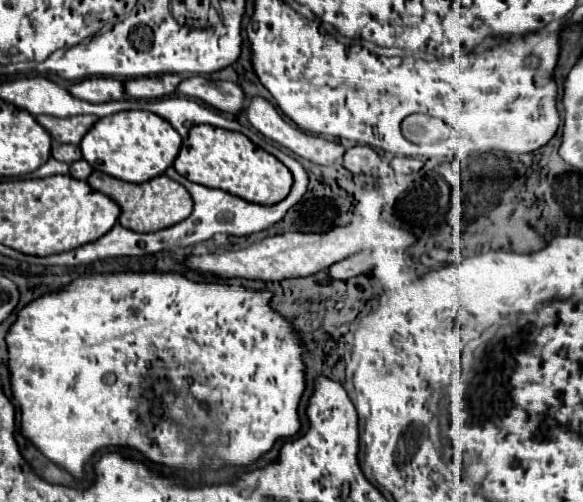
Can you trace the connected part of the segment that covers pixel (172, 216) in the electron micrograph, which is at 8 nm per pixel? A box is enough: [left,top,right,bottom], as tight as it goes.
[87,171,193,233]

